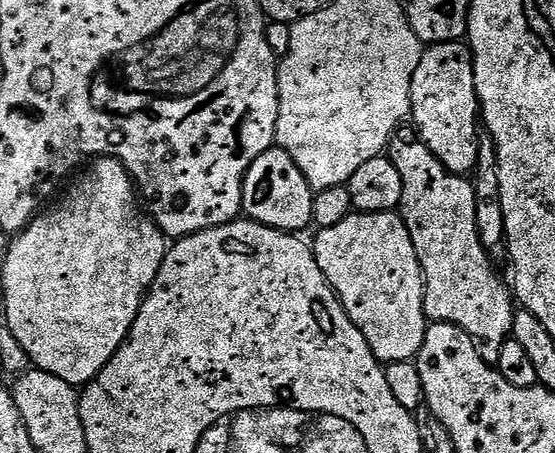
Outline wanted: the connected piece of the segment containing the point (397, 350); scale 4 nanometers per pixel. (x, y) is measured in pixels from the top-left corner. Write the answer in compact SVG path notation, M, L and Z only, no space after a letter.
M397 212L350 214L344 223L336 223L336 227L318 229L318 238L312 241L314 258L324 271L327 281L340 299L348 319L356 323L360 335L368 339L368 347L372 347L372 355L381 361L383 366L392 363L414 361L420 347L424 343L424 335L428 328L424 311L424 295L426 282L422 276L422 268L416 259L416 247L412 247L412 235L408 235L408 227Z

